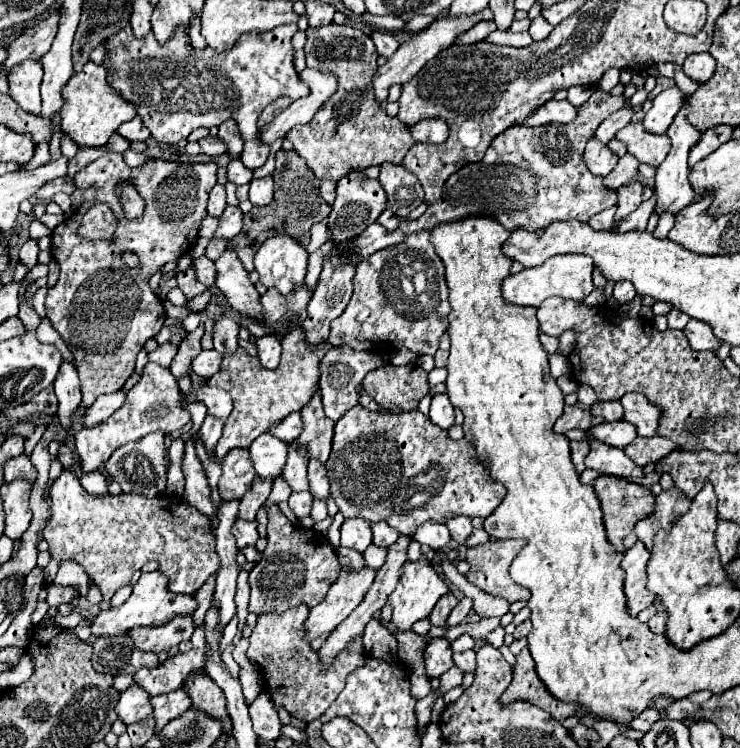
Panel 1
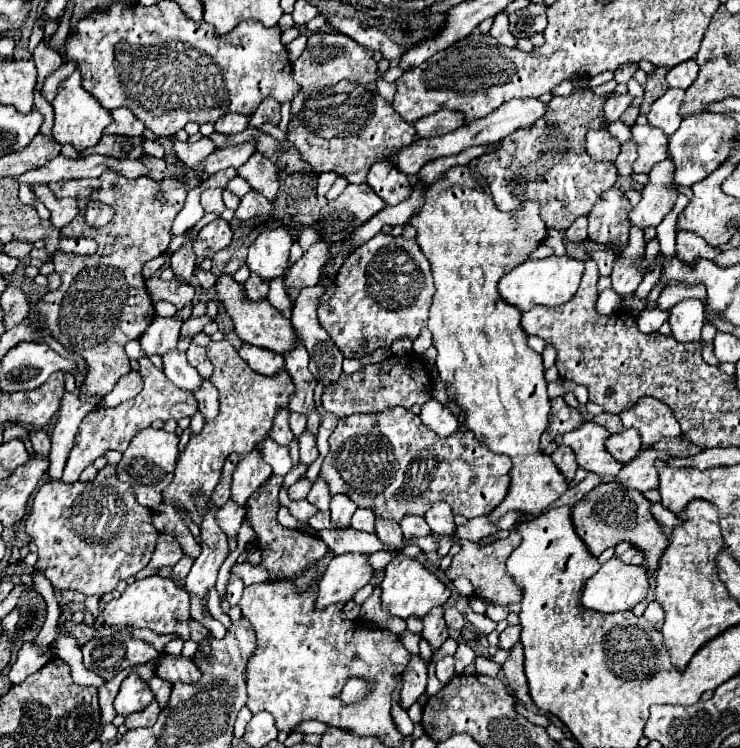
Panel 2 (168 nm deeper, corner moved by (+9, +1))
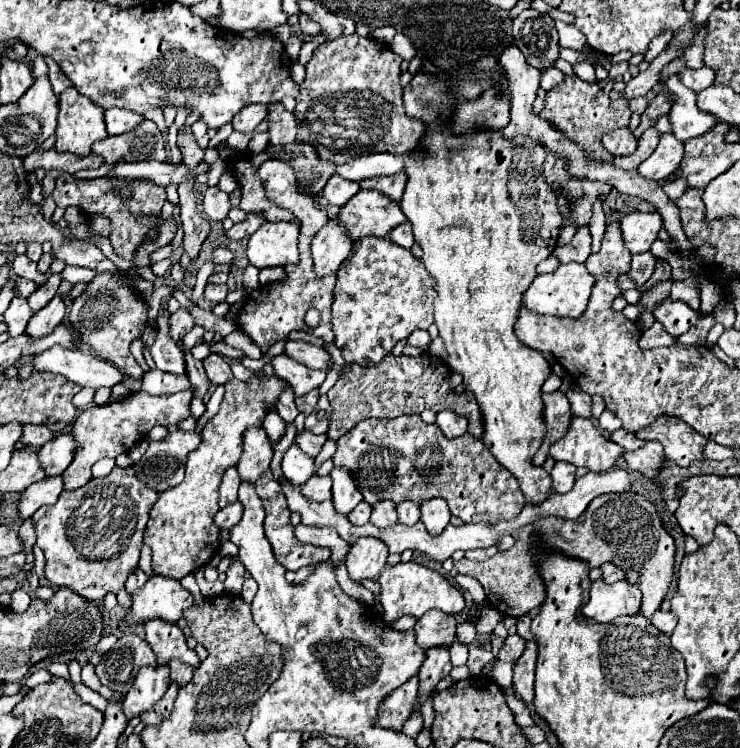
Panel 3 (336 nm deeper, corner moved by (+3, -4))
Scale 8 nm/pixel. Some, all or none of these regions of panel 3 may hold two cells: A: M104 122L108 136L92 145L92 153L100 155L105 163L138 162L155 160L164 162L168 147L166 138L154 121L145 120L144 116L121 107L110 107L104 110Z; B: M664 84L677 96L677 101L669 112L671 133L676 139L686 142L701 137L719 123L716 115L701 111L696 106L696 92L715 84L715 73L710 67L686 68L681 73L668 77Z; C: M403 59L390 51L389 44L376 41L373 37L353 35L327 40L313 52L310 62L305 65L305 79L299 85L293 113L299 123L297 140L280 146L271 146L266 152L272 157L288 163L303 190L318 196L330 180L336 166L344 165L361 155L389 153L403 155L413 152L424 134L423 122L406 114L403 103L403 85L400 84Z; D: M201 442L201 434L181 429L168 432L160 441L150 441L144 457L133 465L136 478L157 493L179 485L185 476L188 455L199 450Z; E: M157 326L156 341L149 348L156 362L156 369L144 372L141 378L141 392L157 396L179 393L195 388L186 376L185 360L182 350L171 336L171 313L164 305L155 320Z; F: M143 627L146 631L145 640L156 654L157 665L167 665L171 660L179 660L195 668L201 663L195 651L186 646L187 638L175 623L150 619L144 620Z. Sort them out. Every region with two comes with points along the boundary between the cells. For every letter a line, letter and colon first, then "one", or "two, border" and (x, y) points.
A: two, border (144, 120), (129, 131), (108, 136)
B: two, border (677, 73), (679, 80), (695, 92)
C: two, border (297, 140), (308, 142), (320, 158), (337, 165)
D: one
E: two, border (156, 368), (171, 372), (185, 376)
F: one

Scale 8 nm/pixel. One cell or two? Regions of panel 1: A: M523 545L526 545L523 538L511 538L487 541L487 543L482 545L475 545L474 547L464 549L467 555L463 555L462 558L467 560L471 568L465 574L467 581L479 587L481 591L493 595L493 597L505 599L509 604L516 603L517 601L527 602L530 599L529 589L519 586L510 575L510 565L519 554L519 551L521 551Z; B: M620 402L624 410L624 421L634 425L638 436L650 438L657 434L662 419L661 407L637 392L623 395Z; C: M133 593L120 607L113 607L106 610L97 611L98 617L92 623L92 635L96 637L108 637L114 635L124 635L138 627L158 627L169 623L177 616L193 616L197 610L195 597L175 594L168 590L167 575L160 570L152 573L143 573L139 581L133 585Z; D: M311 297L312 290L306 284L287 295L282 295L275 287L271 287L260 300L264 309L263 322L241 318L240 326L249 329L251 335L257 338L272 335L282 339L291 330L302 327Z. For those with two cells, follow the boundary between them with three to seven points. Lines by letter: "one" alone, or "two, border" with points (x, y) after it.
A: one
B: one
C: one
D: one

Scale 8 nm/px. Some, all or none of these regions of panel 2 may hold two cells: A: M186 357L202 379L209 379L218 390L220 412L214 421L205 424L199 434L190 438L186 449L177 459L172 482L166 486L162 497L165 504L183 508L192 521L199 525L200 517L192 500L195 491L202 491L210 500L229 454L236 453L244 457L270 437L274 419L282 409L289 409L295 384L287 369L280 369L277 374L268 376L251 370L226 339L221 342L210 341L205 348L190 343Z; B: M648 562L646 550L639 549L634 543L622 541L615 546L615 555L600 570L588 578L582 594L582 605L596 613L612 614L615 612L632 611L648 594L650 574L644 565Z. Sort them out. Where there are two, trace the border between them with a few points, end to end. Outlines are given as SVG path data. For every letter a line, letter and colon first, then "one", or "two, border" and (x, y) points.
A: two, border (206, 347), (206, 355), (212, 366), (209, 379)
B: two, border (615, 555), (625, 562), (641, 564), (643, 566)

